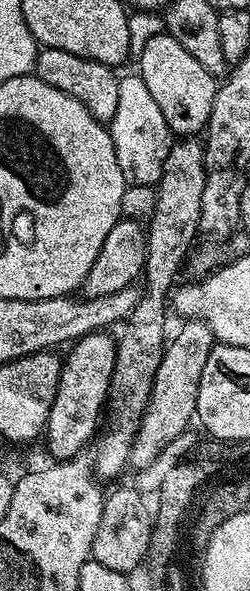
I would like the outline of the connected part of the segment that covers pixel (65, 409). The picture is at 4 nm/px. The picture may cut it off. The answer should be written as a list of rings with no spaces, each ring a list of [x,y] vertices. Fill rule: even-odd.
[[[105,330],[92,332],[76,341],[68,349],[69,353],[64,353],[55,402],[51,402],[43,433],[43,440],[49,443],[49,452],[54,461],[70,460],[73,456],[82,455],[98,433],[99,421],[109,399],[109,380],[115,370],[117,353],[116,339],[109,335]]]

